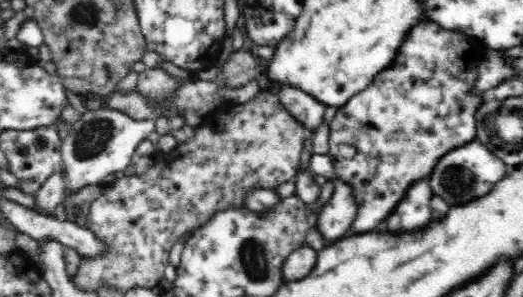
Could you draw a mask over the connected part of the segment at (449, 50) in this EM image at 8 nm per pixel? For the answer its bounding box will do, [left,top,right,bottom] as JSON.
[327,21,486,236]

